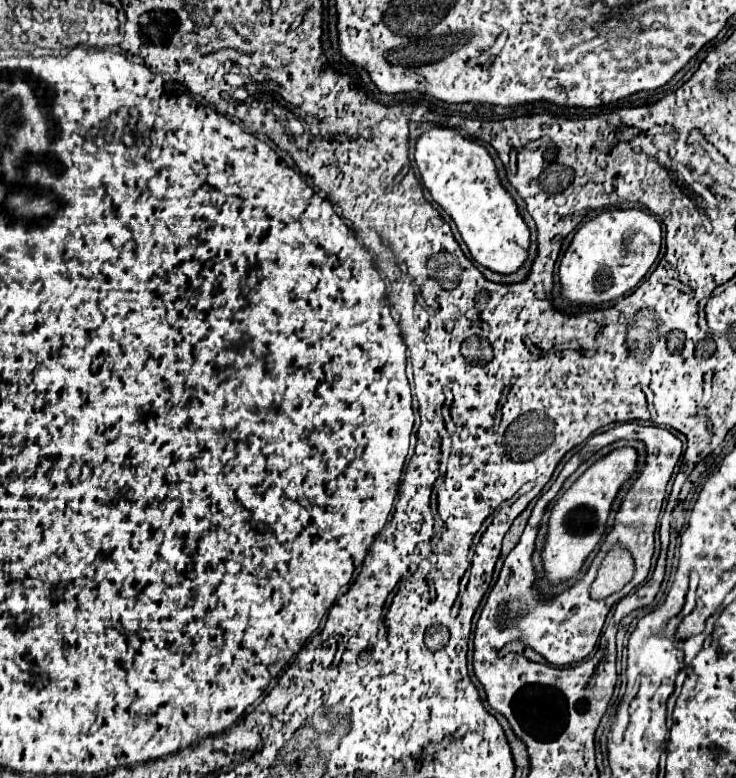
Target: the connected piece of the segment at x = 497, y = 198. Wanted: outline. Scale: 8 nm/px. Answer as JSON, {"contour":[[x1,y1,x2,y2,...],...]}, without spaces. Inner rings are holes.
{"contour":[[433,126,431,130,423,132,417,142,415,142,415,168,419,170,421,184,431,192,431,198,453,218,457,224,457,230,467,244,473,260,493,272,499,274,513,274,517,272,523,262,527,260,529,254,529,242,531,242,531,232,519,214,519,208,511,194,503,188,493,158,489,156,487,148,465,138,459,130,455,128,443,128,443,126]]}

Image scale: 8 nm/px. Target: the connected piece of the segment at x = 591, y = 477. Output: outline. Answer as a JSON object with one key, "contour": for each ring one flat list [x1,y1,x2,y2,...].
{"contour":[[619,448,599,462,595,462,557,502,549,520,549,534,542,552,545,574,551,582,561,582,577,574,583,560,599,544,605,534,605,522,611,512,611,504,621,484,635,472,637,452,633,448]]}

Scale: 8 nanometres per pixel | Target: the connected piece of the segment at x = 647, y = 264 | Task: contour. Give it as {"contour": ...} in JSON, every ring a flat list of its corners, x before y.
{"contour":[[615,208,601,212,575,232,561,260,559,278,565,298,579,304,601,304,617,300,641,282,641,278,653,266,659,248,661,224,653,214,637,208]]}

